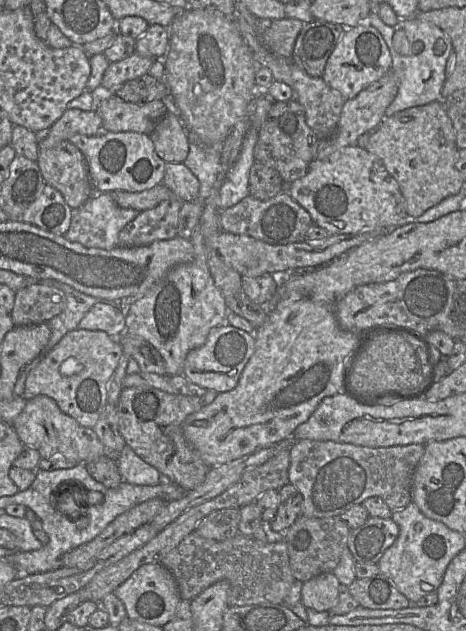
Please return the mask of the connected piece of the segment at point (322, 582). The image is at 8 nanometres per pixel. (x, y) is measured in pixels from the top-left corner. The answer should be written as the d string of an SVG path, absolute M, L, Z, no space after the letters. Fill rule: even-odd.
M322 573L302 585L301 602L317 612L329 612L339 597L340 582L333 573Z

